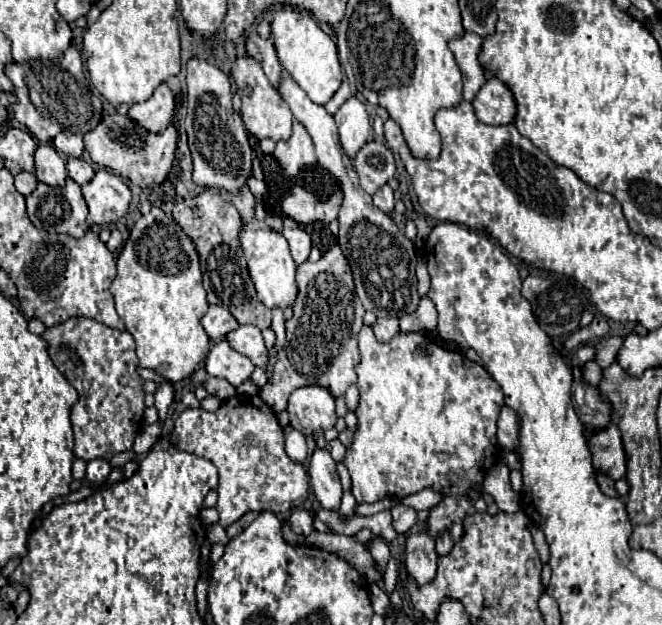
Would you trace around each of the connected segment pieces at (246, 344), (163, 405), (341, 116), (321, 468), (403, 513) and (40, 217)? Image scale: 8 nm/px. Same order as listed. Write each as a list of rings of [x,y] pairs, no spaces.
[[[240,325],[238,329],[234,329],[226,335],[226,341],[230,343],[232,349],[246,355],[256,367],[262,367],[262,369],[266,367],[268,351],[264,347],[260,329],[256,325]]]
[[[160,381],[158,383],[158,389],[154,393],[154,399],[156,399],[156,409],[158,409],[158,415],[160,415],[160,421],[166,419],[166,413],[168,413],[168,407],[172,405],[174,401],[174,387],[170,381]]]
[[[350,97],[334,115],[338,133],[340,133],[340,143],[350,161],[354,161],[356,153],[360,151],[362,145],[366,145],[370,137],[370,119],[366,113],[366,107],[362,101],[356,97]]]
[[[322,447],[314,449],[314,453],[310,455],[308,475],[310,475],[312,491],[316,499],[322,503],[322,507],[338,509],[342,499],[342,485],[336,471],[336,463],[330,457],[328,449],[322,449]]]
[[[396,505],[392,509],[392,517],[394,517],[394,529],[398,533],[406,533],[416,523],[418,511],[412,507],[406,507],[406,505]]]
[[[70,177],[66,179],[64,187],[50,187],[38,181],[34,193],[26,197],[26,209],[34,227],[44,229],[48,233],[68,233],[72,237],[82,237],[88,229],[86,227],[86,201],[80,193],[80,187]]]

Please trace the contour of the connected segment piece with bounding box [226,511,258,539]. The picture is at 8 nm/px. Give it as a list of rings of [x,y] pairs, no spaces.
[[[250,511],[250,513],[246,513],[242,519],[238,519],[236,523],[232,523],[228,529],[226,529],[226,533],[228,533],[228,537],[232,539],[232,537],[236,537],[238,533],[242,533],[254,519],[258,517],[258,513],[254,513],[254,511]]]

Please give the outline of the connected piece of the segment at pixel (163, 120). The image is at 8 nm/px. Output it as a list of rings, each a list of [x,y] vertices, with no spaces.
[[[162,83],[156,87],[154,95],[148,101],[132,105],[128,117],[152,133],[162,133],[172,121],[174,107],[176,107],[174,93],[166,83]]]

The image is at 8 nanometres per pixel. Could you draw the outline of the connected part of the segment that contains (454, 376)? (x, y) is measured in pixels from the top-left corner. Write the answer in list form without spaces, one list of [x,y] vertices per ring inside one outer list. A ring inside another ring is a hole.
[[[364,325],[358,333],[358,345],[360,363],[356,365],[356,385],[360,401],[354,411],[358,427],[344,459],[356,501],[376,503],[384,497],[404,499],[424,487],[432,487],[444,495],[470,493],[478,499],[480,495],[470,491],[470,485],[482,483],[496,457],[496,419],[504,405],[500,385],[484,367],[456,351],[434,345],[422,333],[398,333],[392,341],[380,343],[376,341],[372,327]],[[436,453],[448,453],[450,457],[440,459]]]

